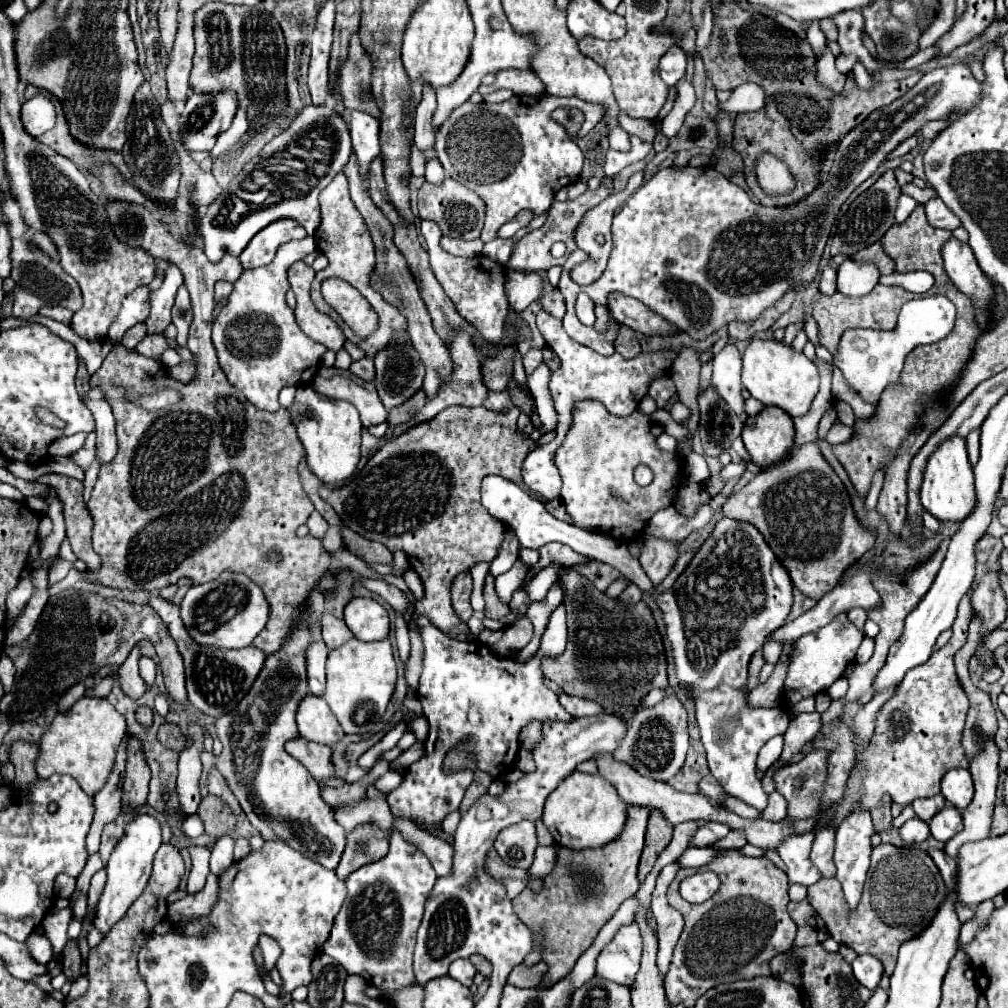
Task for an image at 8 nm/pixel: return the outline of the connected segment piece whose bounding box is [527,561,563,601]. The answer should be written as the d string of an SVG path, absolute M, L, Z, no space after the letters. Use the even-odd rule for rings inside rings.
M557 561L549 563L547 567L543 567L543 569L537 573L537 577L531 581L531 585L527 587L529 597L531 597L533 601L541 601L541 599L545 599L549 587L551 587L551 581L557 579L557 575L559 575L561 569L563 569L563 565L557 563Z

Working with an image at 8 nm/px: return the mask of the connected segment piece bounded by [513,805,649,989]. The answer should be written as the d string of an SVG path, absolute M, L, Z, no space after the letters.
M629 805L627 825L623 833L609 845L585 851L559 847L557 867L545 877L543 891L533 893L525 889L513 899L515 913L527 917L525 923L531 929L543 931L547 941L543 961L547 963L549 971L543 975L539 989L547 989L563 979L573 969L579 955L593 943L599 929L615 915L619 905L637 893L637 865L643 849L647 817L649 811L645 807Z

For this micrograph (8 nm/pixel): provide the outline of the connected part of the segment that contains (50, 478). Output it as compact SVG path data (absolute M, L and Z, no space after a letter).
M47 473L37 481L51 485L63 503L63 515L67 523L67 539L71 541L73 553L77 559L87 563L87 571L99 571L101 559L91 547L91 529L93 521L83 503L83 483L59 473Z

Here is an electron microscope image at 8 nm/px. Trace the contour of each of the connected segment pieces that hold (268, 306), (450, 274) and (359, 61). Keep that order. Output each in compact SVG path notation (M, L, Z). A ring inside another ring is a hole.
M313 237L283 243L271 265L243 271L229 295L229 303L221 309L213 323L213 345L229 383L241 389L255 407L265 411L277 411L281 407L279 391L283 387L299 383L307 385L317 373L321 363L319 359L325 353L323 345L311 341L299 329L293 311L285 303L285 293L289 291L289 265L313 251Z
M423 220L420 222L420 227L423 231L423 237L427 241L431 271L437 277L437 281L441 283L447 297L455 303L459 315L465 321L469 321L471 325L475 325L485 341L499 343L501 333L503 333L503 321L505 321L507 311L509 311L509 301L505 295L505 267L499 261L489 259L487 255L455 257L455 255L441 249L439 239L441 239L442 233L439 231L437 223Z
M355 33L349 41L349 57L341 67L341 97L345 107L351 109L363 109L369 111L371 115L379 117L379 107L375 105L375 99L371 101L361 101L361 87L371 87L371 61L367 59L361 39Z

